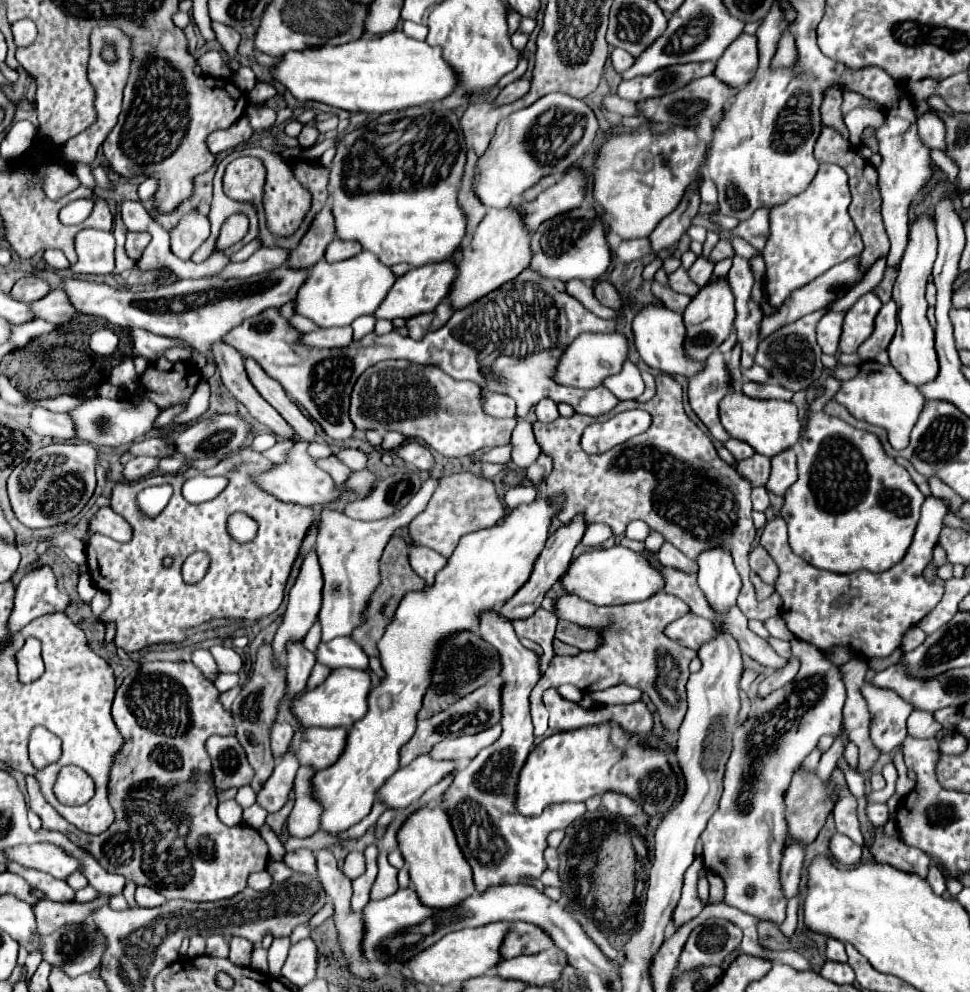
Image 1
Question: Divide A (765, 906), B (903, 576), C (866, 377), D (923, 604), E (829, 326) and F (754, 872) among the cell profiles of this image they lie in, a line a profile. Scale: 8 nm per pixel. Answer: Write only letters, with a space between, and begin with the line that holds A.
A F
B D
C
E

